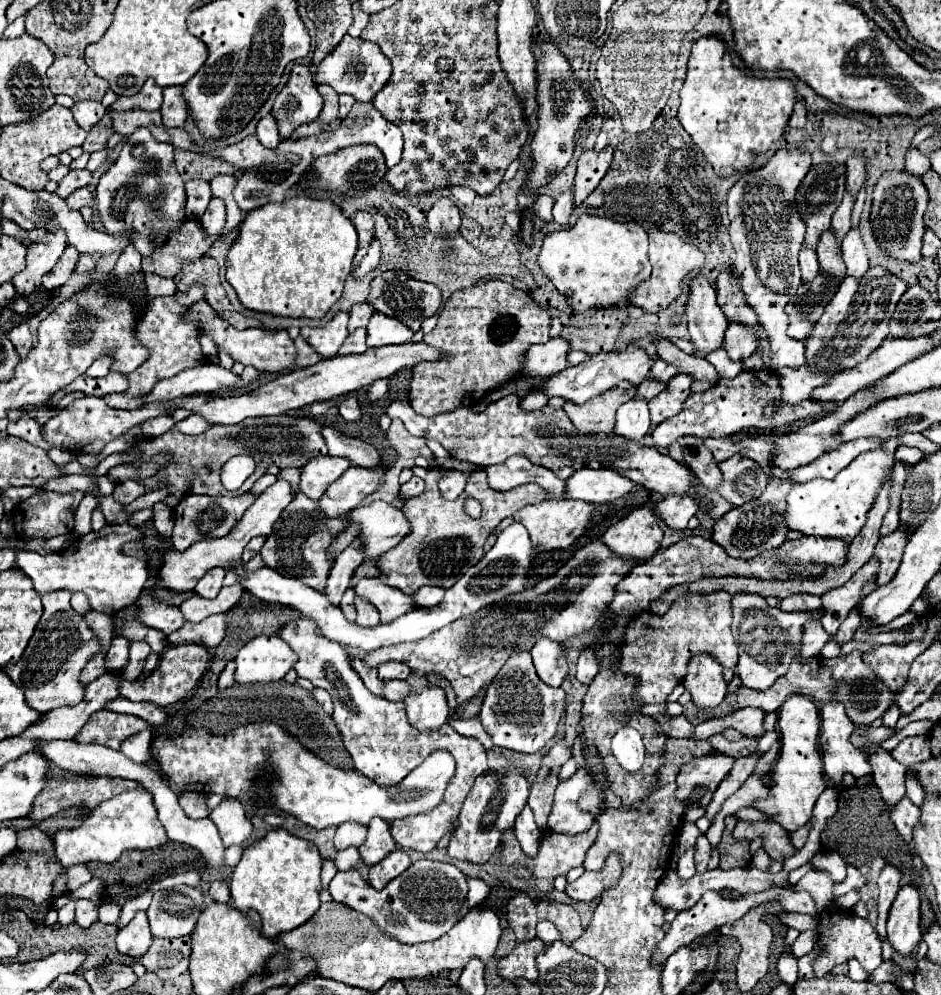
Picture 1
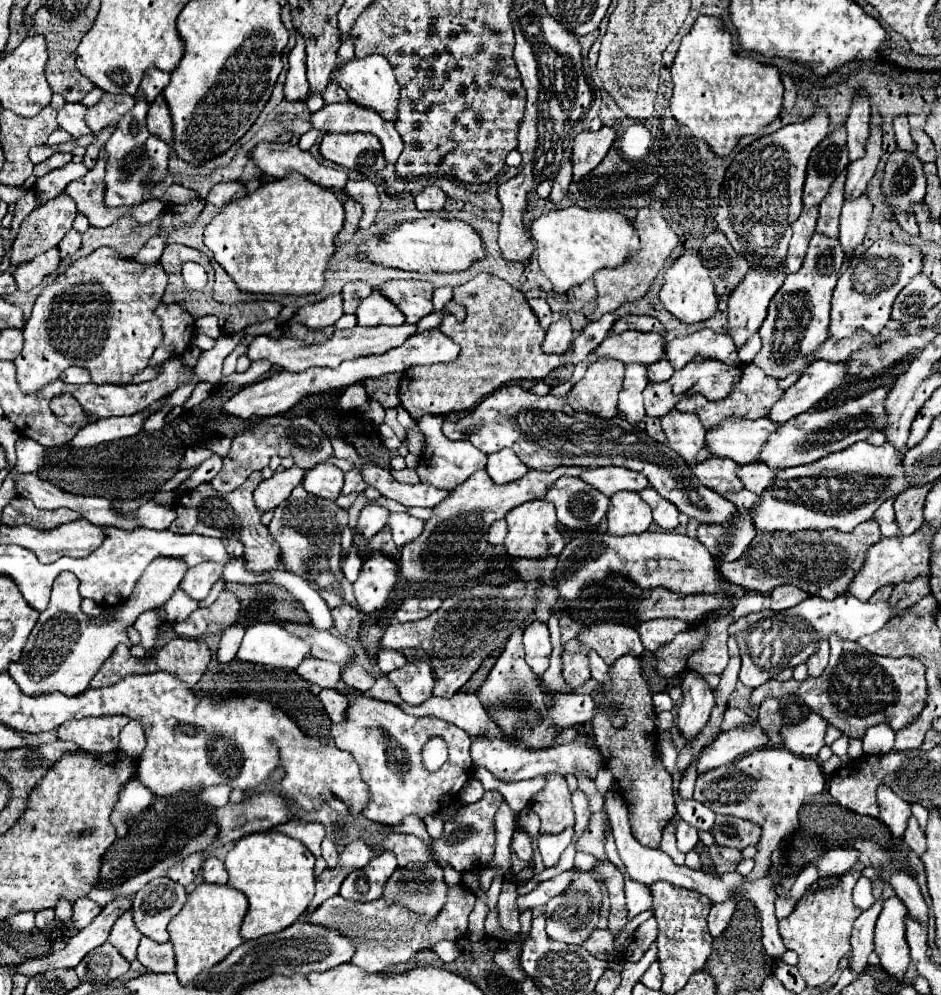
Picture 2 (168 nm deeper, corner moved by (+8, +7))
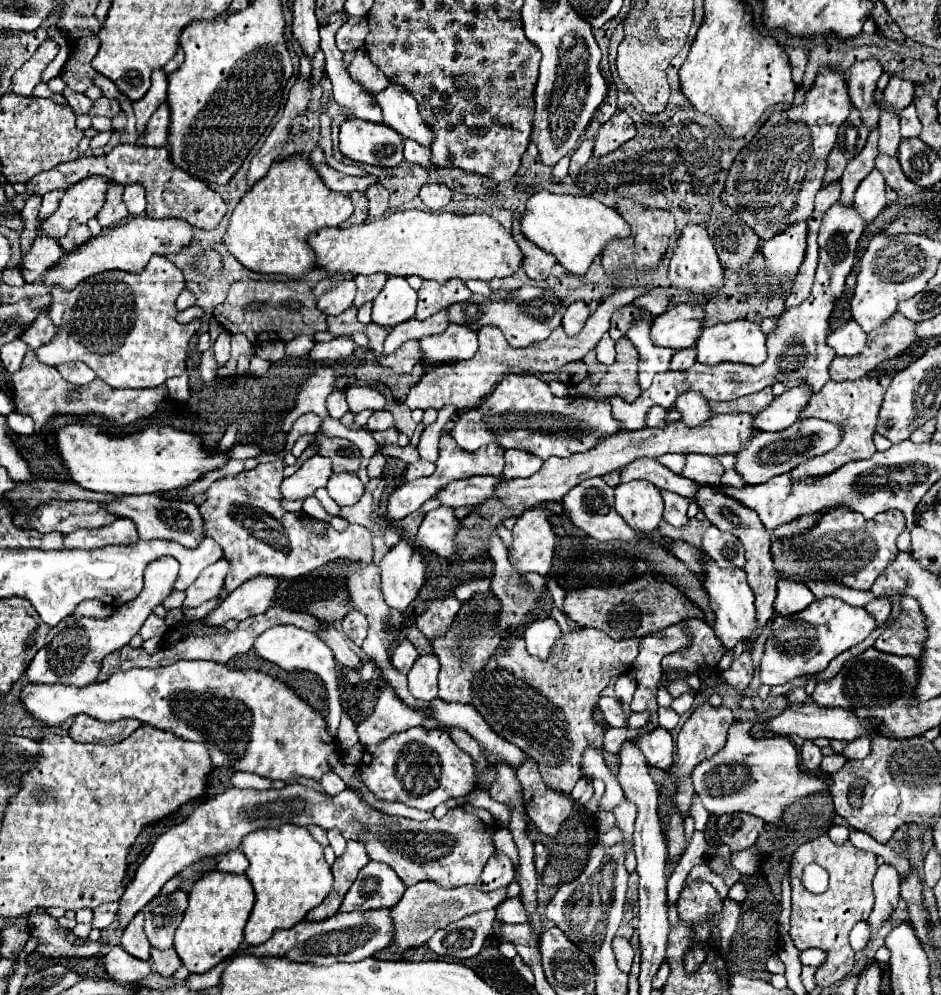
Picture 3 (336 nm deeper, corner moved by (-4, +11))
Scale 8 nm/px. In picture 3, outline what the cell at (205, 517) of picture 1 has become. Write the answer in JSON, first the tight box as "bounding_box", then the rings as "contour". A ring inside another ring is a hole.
{"bounding_box":[200,457,372,591],"contour":[[[276,457],[272,463],[258,465],[238,475],[222,477],[206,491],[206,501],[200,505],[204,531],[224,549],[226,559],[232,561],[230,575],[226,577],[226,589],[234,591],[244,581],[256,575],[272,575],[280,579],[292,579],[306,575],[316,567],[332,559],[348,559],[359,565],[372,565],[372,535],[362,525],[350,525],[346,531],[334,531],[332,527],[324,537],[310,533],[300,525],[298,513],[286,513],[280,507],[280,483],[284,479],[284,459]]]}

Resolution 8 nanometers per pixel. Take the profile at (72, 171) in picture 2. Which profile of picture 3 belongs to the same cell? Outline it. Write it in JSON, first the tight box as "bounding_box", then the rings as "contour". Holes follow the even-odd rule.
{"bounding_box":[38,189,66,221],"contour":[[[60,189],[60,191],[48,191],[48,195],[42,197],[42,209],[40,209],[40,215],[38,215],[38,221],[46,219],[48,215],[52,215],[60,203],[60,199],[64,197],[66,189]]]}

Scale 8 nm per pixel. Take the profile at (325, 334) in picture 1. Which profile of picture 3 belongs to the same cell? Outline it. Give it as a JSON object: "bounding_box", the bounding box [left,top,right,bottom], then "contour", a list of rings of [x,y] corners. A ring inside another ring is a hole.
{"bounding_box":[318,281,356,315],"contour":[[[344,281],[342,285],[330,289],[326,295],[322,295],[322,297],[318,299],[318,309],[320,309],[324,315],[340,315],[340,313],[344,313],[348,307],[352,307],[354,295],[356,295],[356,285],[354,285],[354,281]]]}

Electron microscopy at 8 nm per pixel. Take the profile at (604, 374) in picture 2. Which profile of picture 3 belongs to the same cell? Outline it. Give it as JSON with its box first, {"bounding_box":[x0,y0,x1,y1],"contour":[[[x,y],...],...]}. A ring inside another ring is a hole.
{"bounding_box":[596,337,640,403],"contour":[[[628,337],[616,341],[616,361],[608,367],[606,375],[596,385],[598,401],[620,397],[632,403],[640,395],[638,387],[638,353]]]}

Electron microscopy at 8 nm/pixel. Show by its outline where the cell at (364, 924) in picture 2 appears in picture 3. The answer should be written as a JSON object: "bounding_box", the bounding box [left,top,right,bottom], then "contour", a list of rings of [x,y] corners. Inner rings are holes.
{"bounding_box":[390,883,506,951],"contour":[[[416,883],[412,887],[408,887],[404,891],[404,897],[390,907],[390,915],[392,915],[392,925],[394,925],[394,937],[392,943],[396,947],[396,951],[406,951],[406,949],[414,949],[424,945],[438,929],[446,927],[452,921],[458,921],[466,915],[472,915],[476,911],[484,911],[484,909],[494,909],[496,905],[500,905],[506,899],[506,887],[498,889],[498,891],[490,891],[490,893],[482,893],[478,891],[476,885],[464,885],[464,887],[454,887],[454,889],[444,889],[444,887],[436,887],[436,883]]]}

